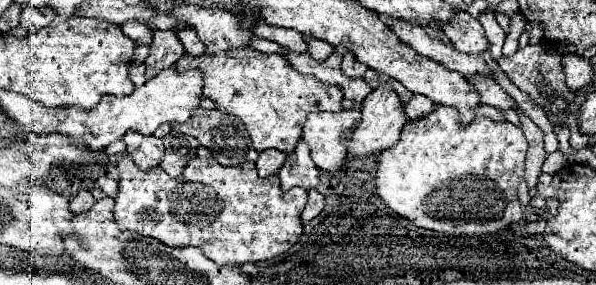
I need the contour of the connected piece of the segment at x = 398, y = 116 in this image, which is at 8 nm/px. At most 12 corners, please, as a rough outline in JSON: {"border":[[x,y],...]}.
{"border":[[391,87],[361,103],[361,123],[345,137],[347,157],[389,149],[405,125]]}

